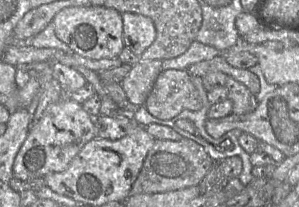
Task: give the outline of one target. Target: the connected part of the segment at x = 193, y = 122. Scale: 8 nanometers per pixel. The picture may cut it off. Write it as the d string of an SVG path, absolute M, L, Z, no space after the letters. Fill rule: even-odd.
M191 76L191 78L197 90L199 101L201 102L201 108L199 110L197 111L183 110L172 119L164 120L164 119L159 119L159 118L154 117L146 110L144 106L140 106L138 111L134 115L131 115L131 116L135 119L135 121L138 124L144 127L152 123L171 127L176 132L178 132L183 138L193 140L197 142L198 144L200 144L201 146L203 146L205 151L214 161L221 161L225 158L229 158L232 156L239 156L242 160L242 171L239 175L239 180L244 186L246 186L253 179L253 176L251 174L253 166L251 165L249 154L240 146L239 141L238 141L242 131L239 129L233 129L226 132L220 138L213 138L206 132L205 123L208 120L207 112L211 104L207 99L207 91L204 89L203 84L202 84L202 77ZM226 139L231 140L233 144L232 149L221 148L221 143L225 141Z

